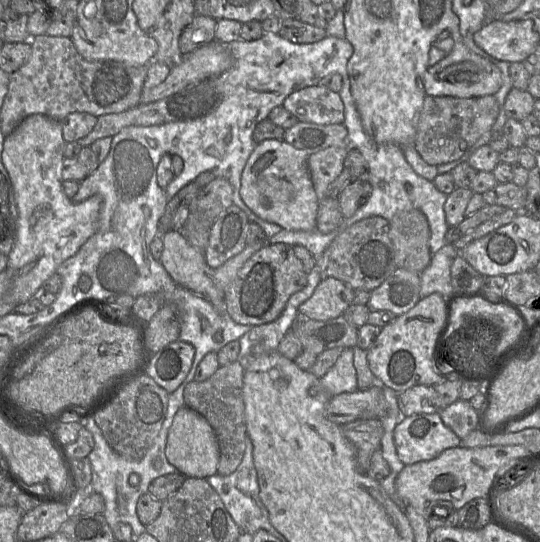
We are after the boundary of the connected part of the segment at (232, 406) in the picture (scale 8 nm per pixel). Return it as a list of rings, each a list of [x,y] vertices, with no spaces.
[[[238,361],[220,366],[203,382],[191,381],[183,392],[184,406],[202,415],[214,430],[219,444],[217,474],[227,476],[235,471],[245,451],[246,424],[243,401],[244,369]]]

